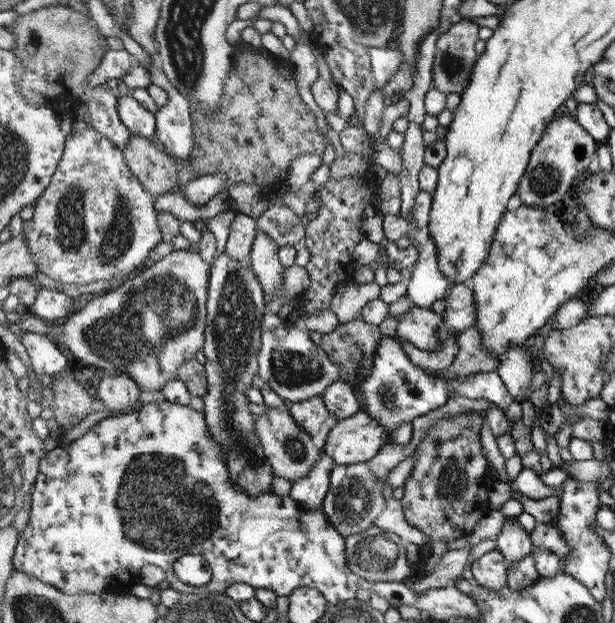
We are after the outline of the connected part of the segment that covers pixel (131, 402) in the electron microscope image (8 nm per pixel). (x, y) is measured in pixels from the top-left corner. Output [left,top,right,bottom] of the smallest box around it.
[99,373,140,414]

